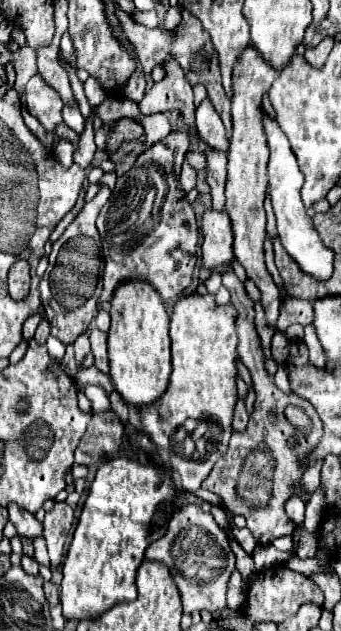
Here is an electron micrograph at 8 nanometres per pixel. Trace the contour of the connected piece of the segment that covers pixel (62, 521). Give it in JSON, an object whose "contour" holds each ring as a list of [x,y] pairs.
{"contour":[[[56,502],[52,511],[46,513],[44,517],[44,539],[48,543],[48,553],[50,553],[50,569],[54,571],[64,553],[64,543],[70,533],[72,521],[74,521],[74,511],[66,502]]]}

